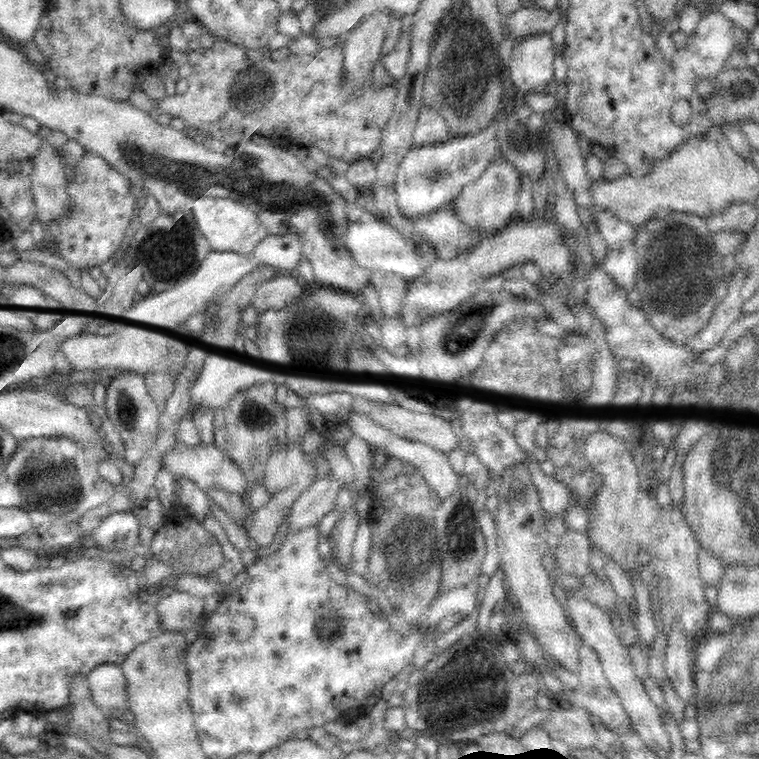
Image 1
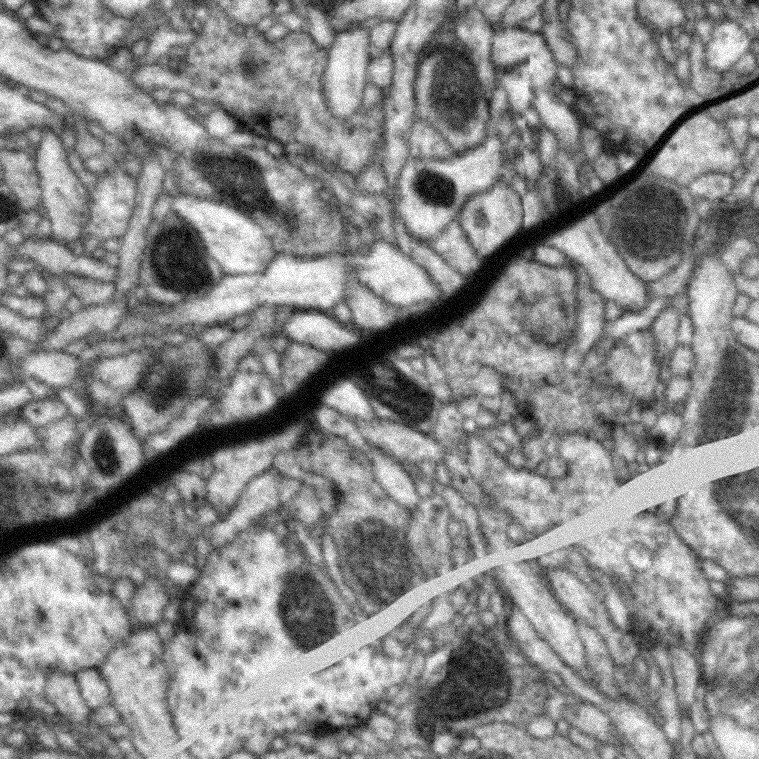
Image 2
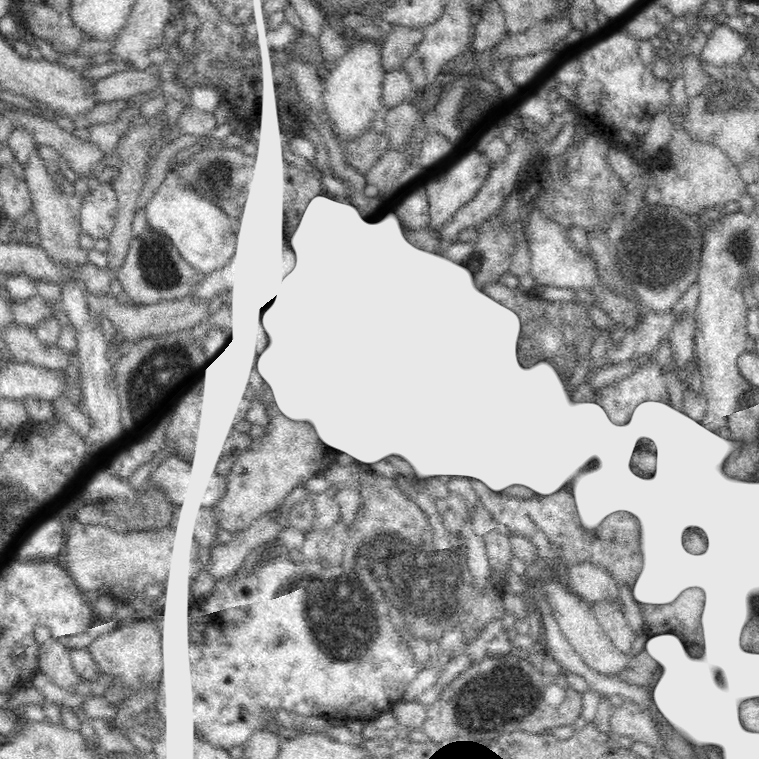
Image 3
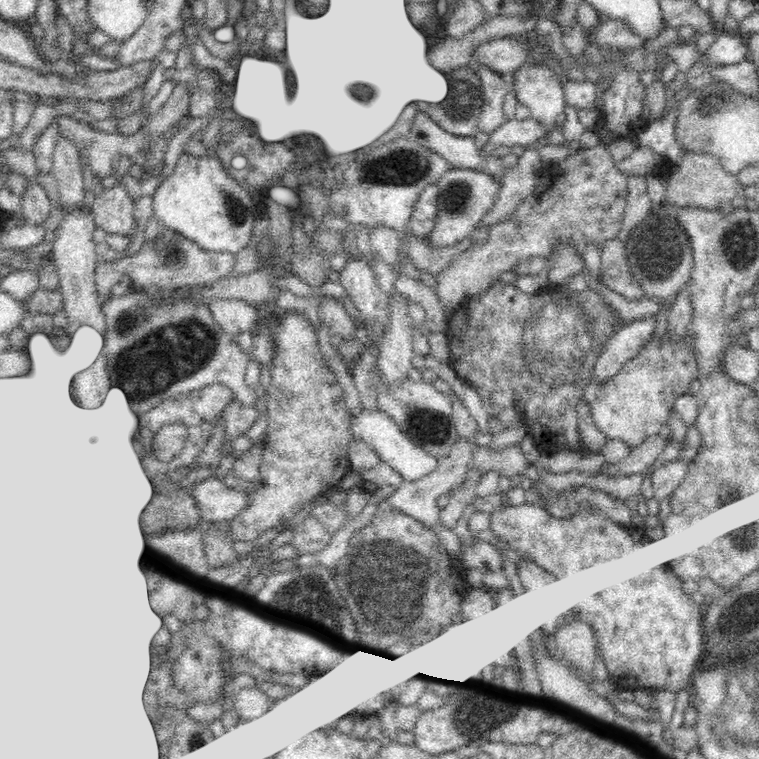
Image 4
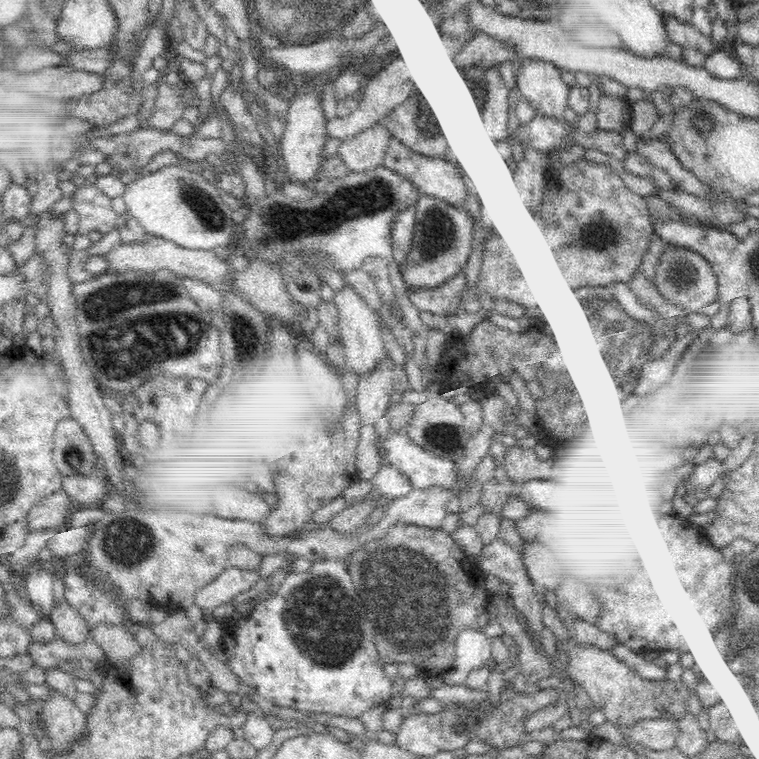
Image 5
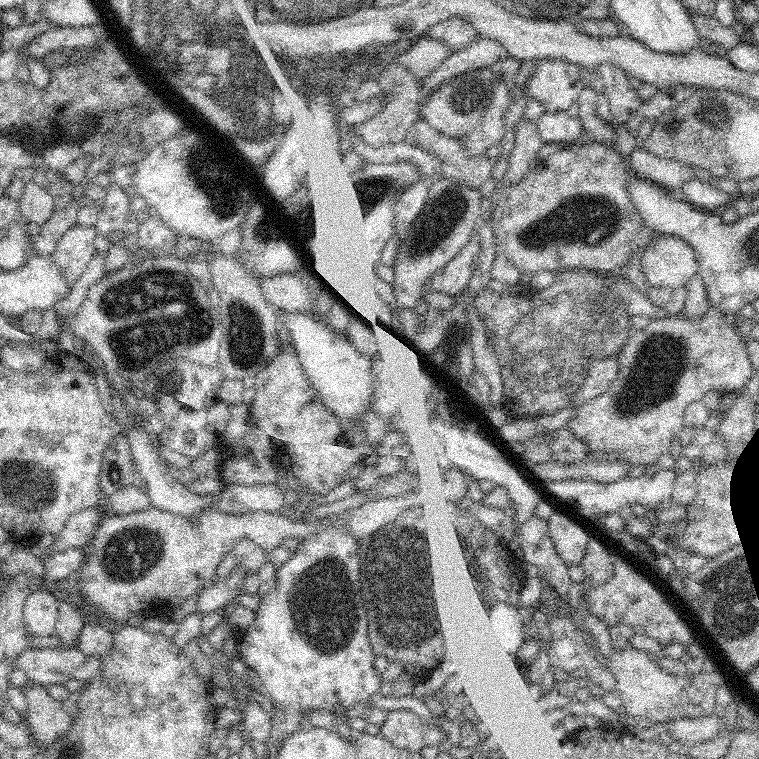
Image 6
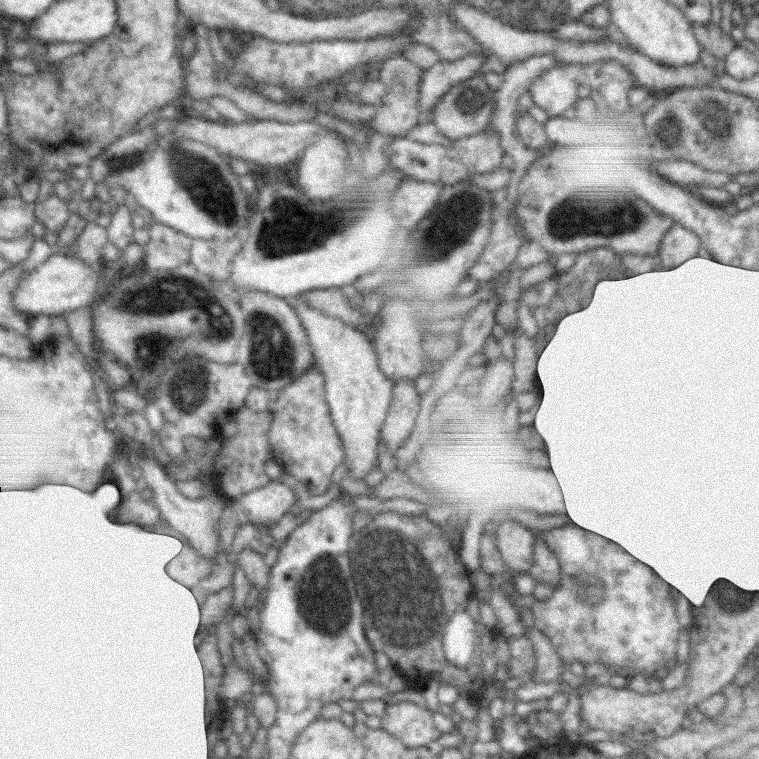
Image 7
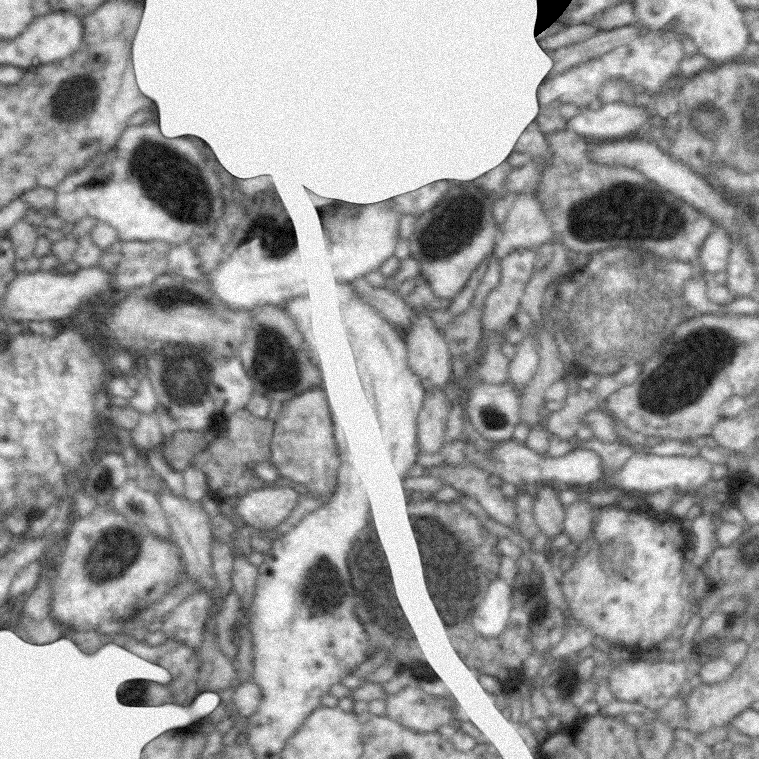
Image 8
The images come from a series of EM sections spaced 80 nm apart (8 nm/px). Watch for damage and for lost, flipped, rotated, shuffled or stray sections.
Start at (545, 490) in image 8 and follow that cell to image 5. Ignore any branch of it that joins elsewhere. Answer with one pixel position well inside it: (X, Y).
(546, 570)

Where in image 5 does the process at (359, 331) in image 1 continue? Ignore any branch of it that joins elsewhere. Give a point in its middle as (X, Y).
(312, 457)

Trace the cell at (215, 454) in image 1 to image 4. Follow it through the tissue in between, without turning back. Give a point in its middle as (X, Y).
(217, 502)

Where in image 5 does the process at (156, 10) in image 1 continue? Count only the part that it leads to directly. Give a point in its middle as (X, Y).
(87, 21)

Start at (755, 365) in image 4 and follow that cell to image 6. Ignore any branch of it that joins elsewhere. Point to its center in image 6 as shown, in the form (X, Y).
(669, 366)

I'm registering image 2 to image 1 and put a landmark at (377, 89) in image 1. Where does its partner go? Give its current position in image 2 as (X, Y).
(368, 96)

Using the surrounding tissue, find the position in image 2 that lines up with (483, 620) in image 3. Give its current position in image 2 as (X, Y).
(447, 632)

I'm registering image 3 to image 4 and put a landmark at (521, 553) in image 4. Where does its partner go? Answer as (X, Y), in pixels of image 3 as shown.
(560, 539)

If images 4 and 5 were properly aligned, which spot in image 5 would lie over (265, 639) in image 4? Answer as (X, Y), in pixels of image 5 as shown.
(269, 680)

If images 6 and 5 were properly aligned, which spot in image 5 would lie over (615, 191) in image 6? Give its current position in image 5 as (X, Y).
(623, 206)

